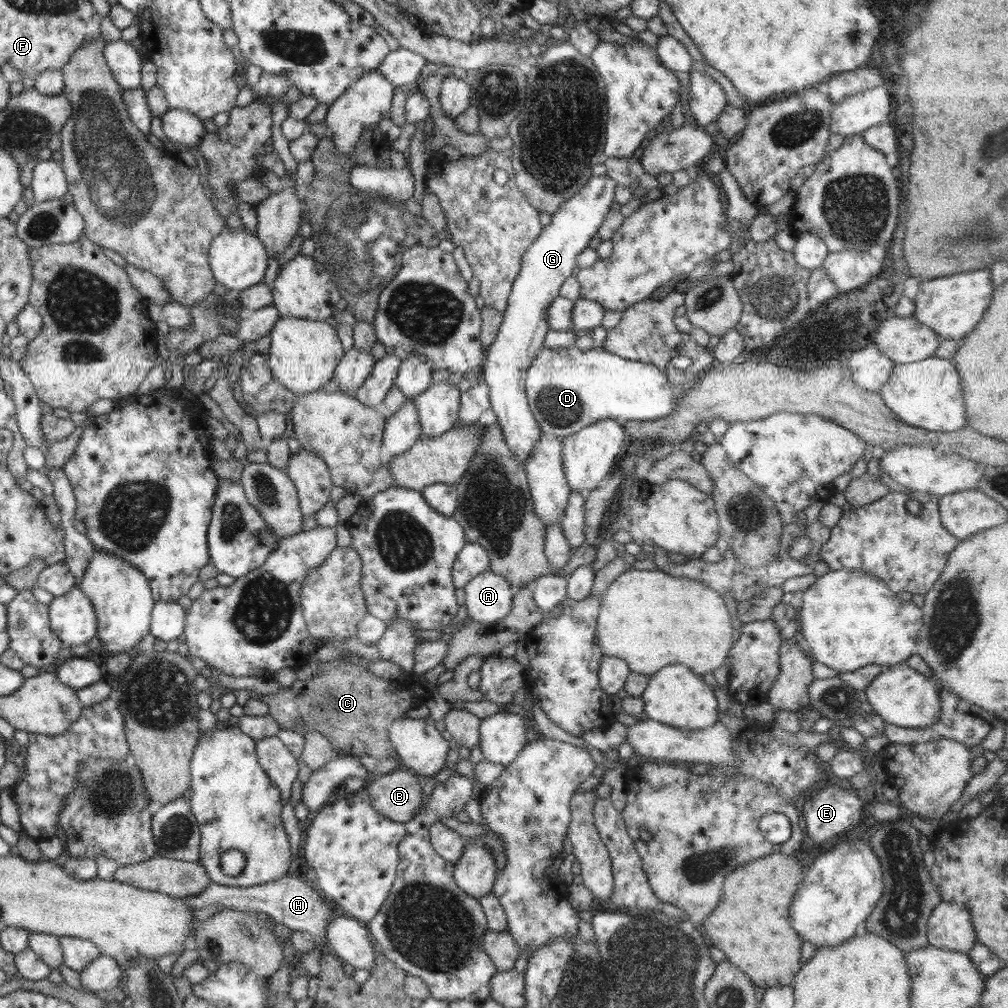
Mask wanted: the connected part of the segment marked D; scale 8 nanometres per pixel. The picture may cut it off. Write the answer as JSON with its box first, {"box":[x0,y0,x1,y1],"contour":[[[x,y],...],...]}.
{"box":[525,345,679,439],"contour":[[[576,345],[556,350],[542,347],[527,368],[525,378],[528,405],[534,419],[538,422],[541,433],[560,439],[574,435],[582,428],[606,419],[620,422],[646,421],[670,416],[673,410],[678,408],[679,399],[674,397],[673,388],[665,372],[654,363],[626,360],[603,347],[582,351]]]}

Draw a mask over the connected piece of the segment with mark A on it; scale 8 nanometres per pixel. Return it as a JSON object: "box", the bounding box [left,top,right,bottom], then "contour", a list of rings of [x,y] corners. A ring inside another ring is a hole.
{"box":[463,570,517,623],"contour":[[[491,570],[475,576],[463,589],[468,620],[482,623],[496,623],[504,618],[511,611],[517,591],[506,577]]]}

